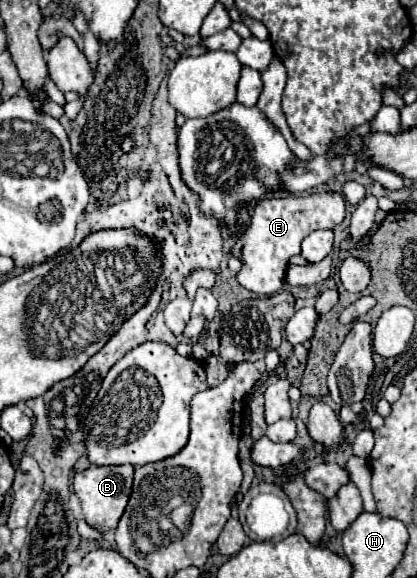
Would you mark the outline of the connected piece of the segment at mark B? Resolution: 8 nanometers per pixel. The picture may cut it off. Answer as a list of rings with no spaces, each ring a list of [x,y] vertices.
[[[130,464],[122,466],[90,466],[74,476],[74,492],[82,502],[84,520],[98,532],[108,532],[116,528],[132,490],[132,474],[134,468]]]

